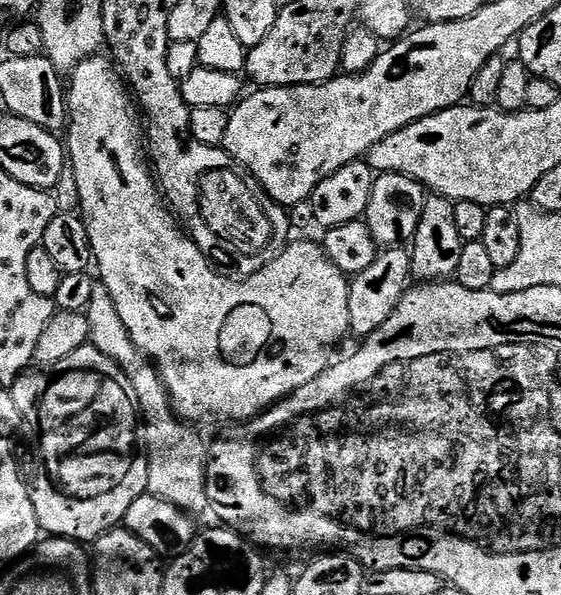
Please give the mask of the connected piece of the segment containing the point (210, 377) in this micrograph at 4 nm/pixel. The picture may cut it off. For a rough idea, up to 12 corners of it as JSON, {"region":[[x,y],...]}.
{"region":[[108,57],[67,82],[100,285],[178,418],[255,418],[330,365],[320,241],[224,273],[163,201]]}

